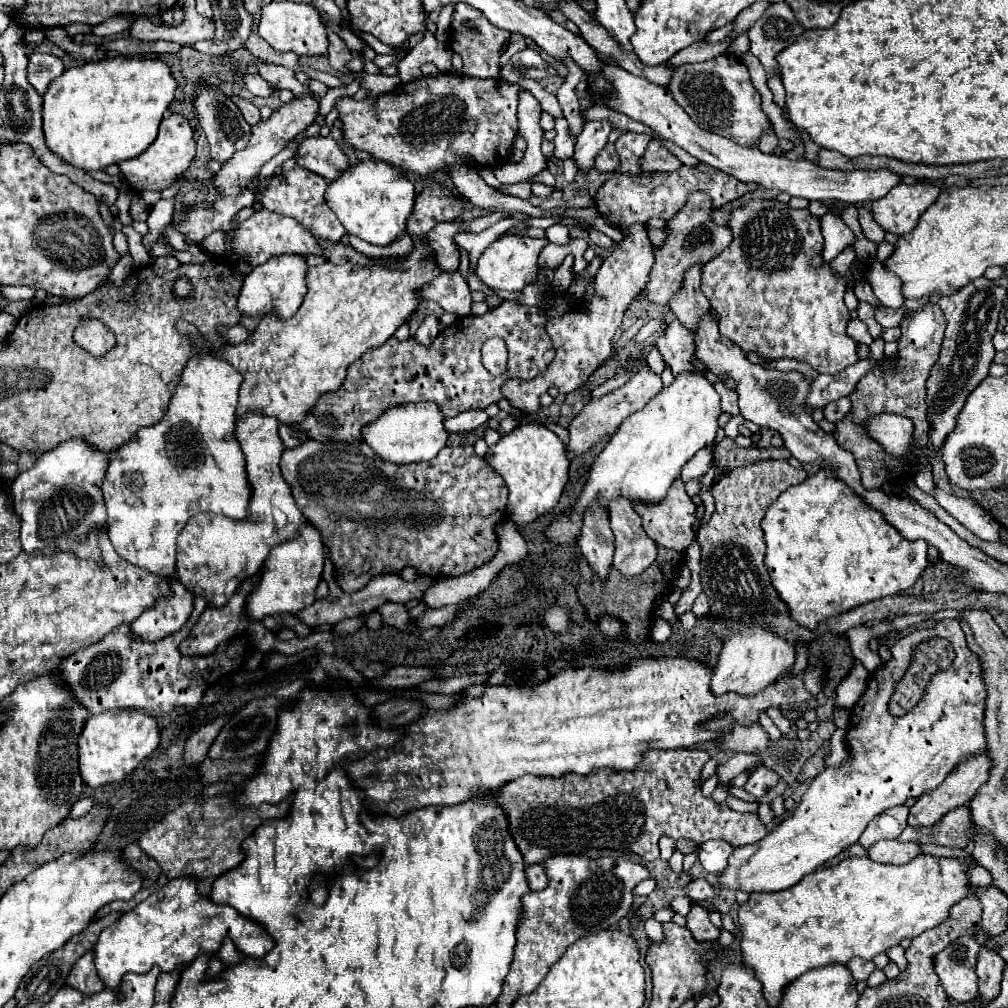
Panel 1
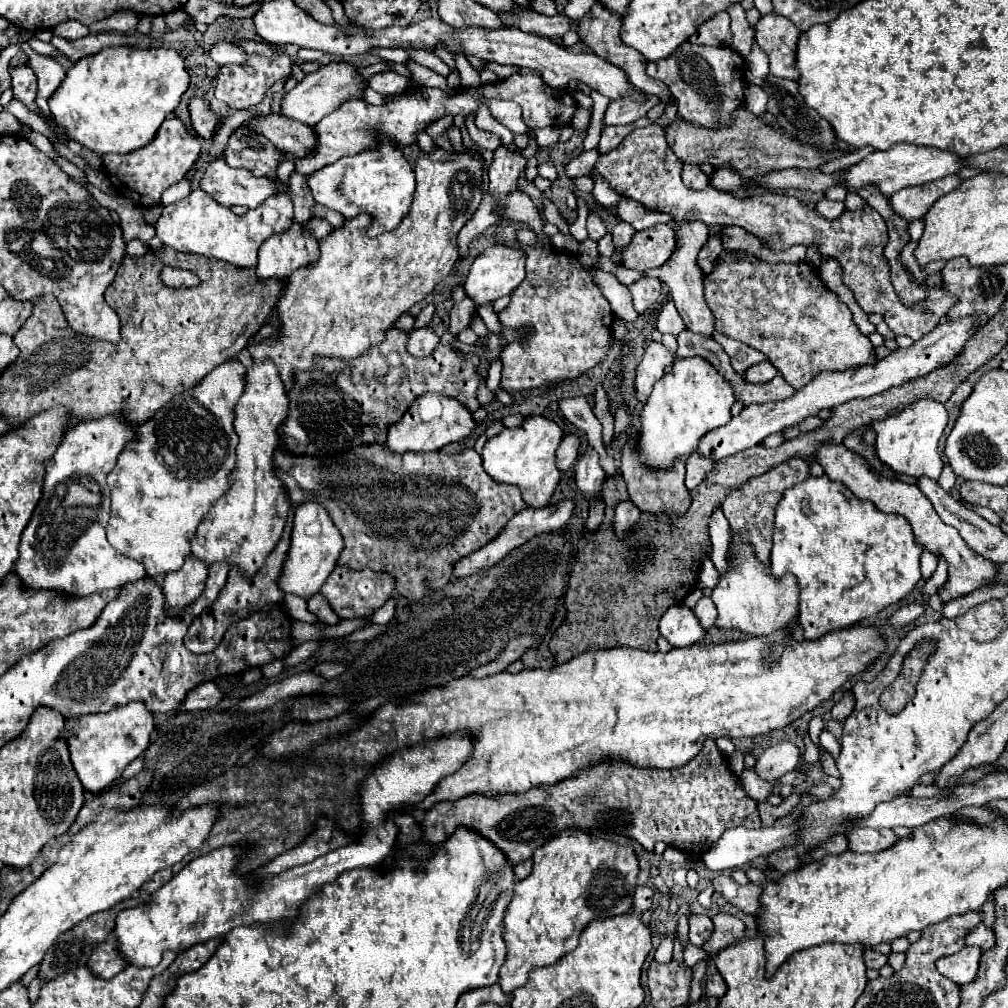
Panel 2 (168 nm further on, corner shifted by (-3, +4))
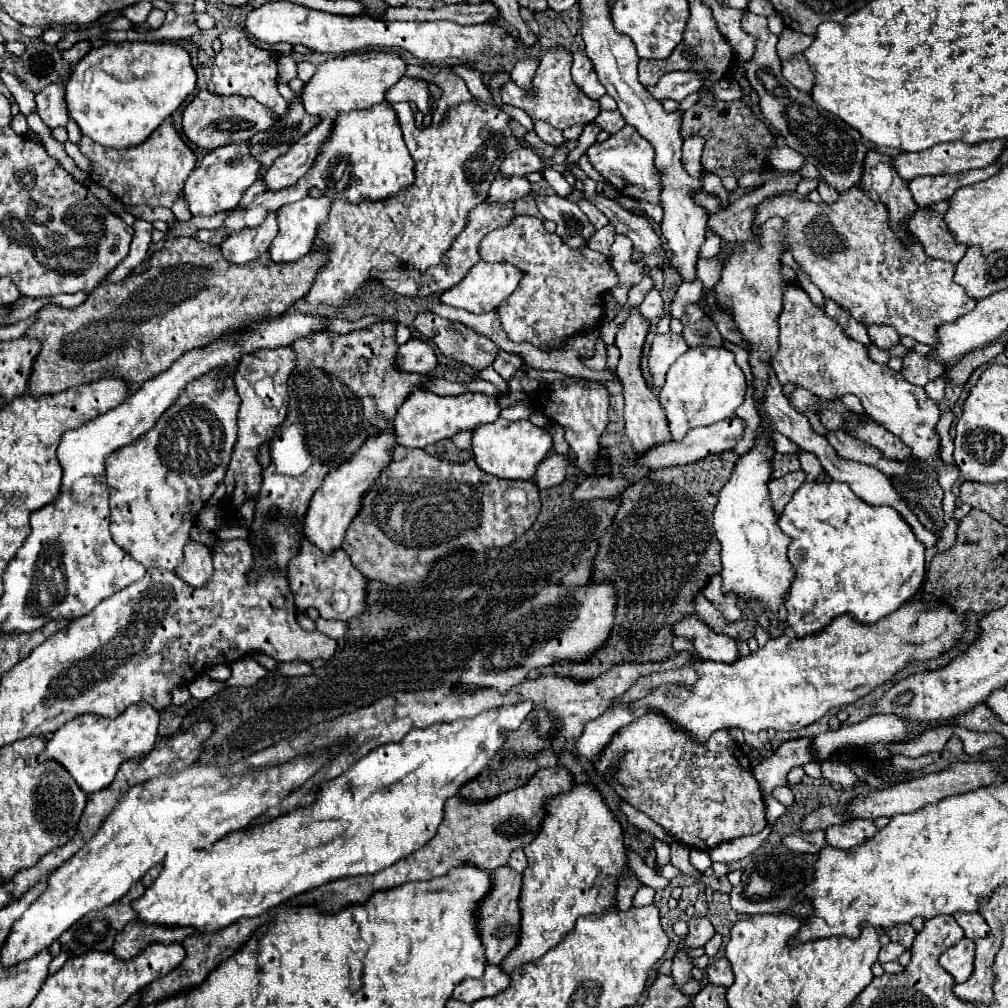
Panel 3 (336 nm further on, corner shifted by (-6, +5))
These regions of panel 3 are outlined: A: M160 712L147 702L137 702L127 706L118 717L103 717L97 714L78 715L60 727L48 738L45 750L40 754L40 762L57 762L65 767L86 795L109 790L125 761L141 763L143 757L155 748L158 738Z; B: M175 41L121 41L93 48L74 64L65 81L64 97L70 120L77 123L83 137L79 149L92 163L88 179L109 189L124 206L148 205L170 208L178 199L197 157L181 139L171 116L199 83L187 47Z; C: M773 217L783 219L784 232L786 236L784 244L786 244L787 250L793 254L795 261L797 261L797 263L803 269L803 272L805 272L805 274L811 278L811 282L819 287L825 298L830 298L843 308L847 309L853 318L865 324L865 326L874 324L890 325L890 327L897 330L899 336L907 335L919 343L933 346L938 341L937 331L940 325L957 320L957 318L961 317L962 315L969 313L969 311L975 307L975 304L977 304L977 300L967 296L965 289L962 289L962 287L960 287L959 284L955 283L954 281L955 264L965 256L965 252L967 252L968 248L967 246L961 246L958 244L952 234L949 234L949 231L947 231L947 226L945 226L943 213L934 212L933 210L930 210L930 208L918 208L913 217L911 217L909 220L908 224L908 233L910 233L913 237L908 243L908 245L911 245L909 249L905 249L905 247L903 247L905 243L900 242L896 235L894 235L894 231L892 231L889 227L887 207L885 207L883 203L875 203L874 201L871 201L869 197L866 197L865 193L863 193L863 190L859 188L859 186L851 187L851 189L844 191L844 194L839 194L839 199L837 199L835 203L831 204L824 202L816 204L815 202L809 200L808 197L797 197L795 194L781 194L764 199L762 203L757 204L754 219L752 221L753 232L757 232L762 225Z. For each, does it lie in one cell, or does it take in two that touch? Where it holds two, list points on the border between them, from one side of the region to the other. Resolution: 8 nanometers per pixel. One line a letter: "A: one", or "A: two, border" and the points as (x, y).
A: one
B: two, border (170, 119), (166, 119), (141, 144), (126, 149), (102, 146), (88, 136), (83, 136)
C: two, border (913, 236), (929, 257), (947, 260), (954, 264)

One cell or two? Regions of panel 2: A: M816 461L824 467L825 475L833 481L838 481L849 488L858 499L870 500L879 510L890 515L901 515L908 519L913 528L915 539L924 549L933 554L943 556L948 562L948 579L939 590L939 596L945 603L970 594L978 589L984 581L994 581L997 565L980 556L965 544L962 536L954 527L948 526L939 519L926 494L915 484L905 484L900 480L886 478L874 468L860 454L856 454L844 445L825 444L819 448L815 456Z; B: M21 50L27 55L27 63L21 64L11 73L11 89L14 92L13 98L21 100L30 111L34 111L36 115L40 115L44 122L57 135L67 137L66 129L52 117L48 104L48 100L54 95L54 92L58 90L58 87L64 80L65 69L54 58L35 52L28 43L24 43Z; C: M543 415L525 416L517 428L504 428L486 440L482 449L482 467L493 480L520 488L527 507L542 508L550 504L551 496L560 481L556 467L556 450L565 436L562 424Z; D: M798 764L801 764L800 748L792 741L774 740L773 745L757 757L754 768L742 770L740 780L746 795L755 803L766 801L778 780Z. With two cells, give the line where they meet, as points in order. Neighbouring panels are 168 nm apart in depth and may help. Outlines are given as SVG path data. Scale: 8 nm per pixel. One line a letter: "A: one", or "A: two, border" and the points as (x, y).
A: one
B: two, border (28, 63), (36, 78), (36, 94), (33, 101), (39, 114)
C: one
D: two, border (755, 767), (754, 770), (764, 779), (770, 782), (778, 779)

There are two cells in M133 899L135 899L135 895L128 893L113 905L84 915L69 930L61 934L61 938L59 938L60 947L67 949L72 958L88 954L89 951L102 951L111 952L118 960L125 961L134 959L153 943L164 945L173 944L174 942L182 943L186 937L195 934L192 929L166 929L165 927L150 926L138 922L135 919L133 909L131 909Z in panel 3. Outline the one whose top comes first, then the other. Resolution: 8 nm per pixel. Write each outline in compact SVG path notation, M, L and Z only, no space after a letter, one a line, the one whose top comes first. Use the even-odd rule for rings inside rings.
M128 893L113 905L84 915L61 934L60 947L67 949L72 958L88 954L89 951L110 952L117 934L135 919L131 909L133 899L135 895Z
M134 919L129 921L123 931L117 934L110 952L118 960L131 960L143 953L153 943L164 945L174 942L182 943L186 937L194 934L195 932L192 929L166 929L160 926L150 926Z

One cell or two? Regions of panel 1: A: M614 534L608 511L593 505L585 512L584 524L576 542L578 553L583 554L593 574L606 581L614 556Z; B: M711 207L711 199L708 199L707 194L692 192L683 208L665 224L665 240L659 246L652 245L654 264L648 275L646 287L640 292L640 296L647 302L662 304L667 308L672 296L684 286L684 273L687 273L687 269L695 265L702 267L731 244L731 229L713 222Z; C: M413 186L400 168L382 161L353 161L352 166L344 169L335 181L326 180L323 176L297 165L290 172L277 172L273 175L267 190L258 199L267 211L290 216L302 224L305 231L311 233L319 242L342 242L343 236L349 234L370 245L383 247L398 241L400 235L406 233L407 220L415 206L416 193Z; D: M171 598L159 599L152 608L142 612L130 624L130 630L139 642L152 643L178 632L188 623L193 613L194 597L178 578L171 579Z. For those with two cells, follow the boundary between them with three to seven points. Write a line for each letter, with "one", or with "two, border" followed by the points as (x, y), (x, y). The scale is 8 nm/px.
A: one
B: one
C: two, border (330, 181), (323, 193), (323, 198), (347, 233)
D: one

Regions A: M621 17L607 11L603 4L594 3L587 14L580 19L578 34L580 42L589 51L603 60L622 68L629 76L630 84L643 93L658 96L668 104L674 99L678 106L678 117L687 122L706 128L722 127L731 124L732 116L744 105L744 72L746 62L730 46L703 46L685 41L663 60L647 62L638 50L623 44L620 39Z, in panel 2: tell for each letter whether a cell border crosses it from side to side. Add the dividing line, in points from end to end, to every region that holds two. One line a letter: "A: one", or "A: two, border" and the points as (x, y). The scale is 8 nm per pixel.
A: two, border (647, 62), (645, 72), (650, 77), (658, 78), (669, 90), (672, 98)

